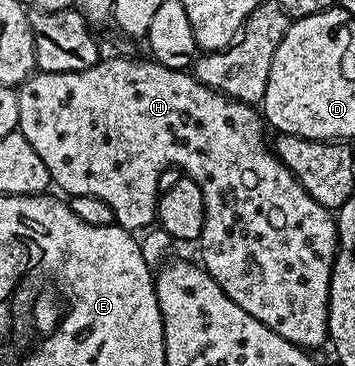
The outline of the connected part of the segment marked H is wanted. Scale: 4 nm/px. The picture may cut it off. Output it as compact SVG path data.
M106 57L99 58L96 65L92 65L83 71L69 71L68 73L52 73L51 71L38 71L30 76L29 79L17 88L18 92L18 125L16 130L22 134L28 141L28 145L32 145L32 149L36 149L36 153L40 153L40 161L44 161L44 165L48 169L53 186L59 187L60 190L66 191L67 196L71 195L91 195L92 197L100 197L102 201L112 209L114 214L114 223L122 227L125 231L133 231L135 233L141 232L143 229L149 228L156 219L156 208L158 205L158 178L164 169L169 167L176 167L182 172L187 179L194 179L196 185L200 185L200 189L204 193L204 209L206 210L206 230L204 232L204 244L206 243L206 260L204 266L208 274L215 279L220 285L220 289L224 289L224 293L232 301L236 301L236 305L240 305L240 309L244 309L244 313L248 313L252 317L256 317L256 321L260 321L264 325L268 325L268 329L272 329L276 333L280 333L280 337L284 337L290 343L295 343L297 347L303 349L314 349L310 347L318 347L323 342L327 342L330 326L328 325L328 317L330 316L330 282L332 281L332 269L334 268L334 256L338 253L338 225L335 216L332 214L331 208L325 207L317 203L308 192L304 189L304 185L300 185L300 181L295 175L288 170L283 163L278 162L273 150L268 146L268 139L266 143L266 131L264 126L263 116L260 114L257 106L249 103L241 103L238 99L230 99L229 96L223 95L220 91L214 91L208 85L204 85L196 78L189 70L183 69L177 71L171 67L165 67L163 63L155 63L149 58L146 59L106 59Z

